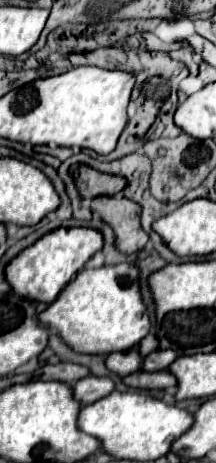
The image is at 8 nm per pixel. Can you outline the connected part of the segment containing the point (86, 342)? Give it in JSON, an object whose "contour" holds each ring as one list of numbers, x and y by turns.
{"contour":[[130,262,80,270,80,274,76,274,76,278,62,290,60,298,40,312,40,322,58,330,64,342,76,352,112,354,136,348,150,332,148,306,142,300,136,274,140,274,140,268]]}

